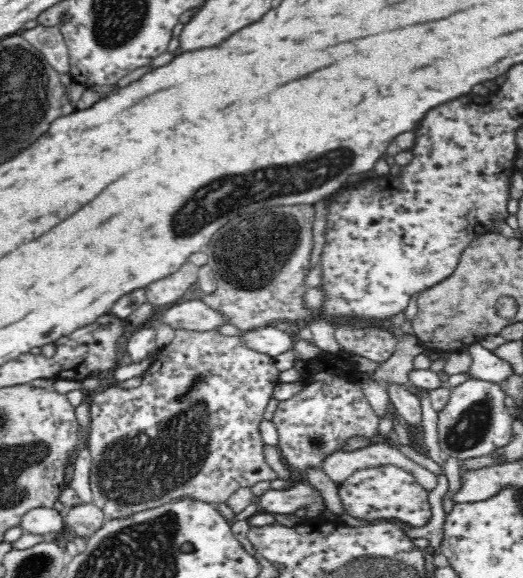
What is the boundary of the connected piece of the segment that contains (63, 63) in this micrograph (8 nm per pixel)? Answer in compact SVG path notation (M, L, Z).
M62 17L58 25L39 24L32 29L23 29L19 35L38 49L45 57L46 64L52 65L58 75L67 82L72 76L71 65L69 51L60 29L66 21L67 17Z

